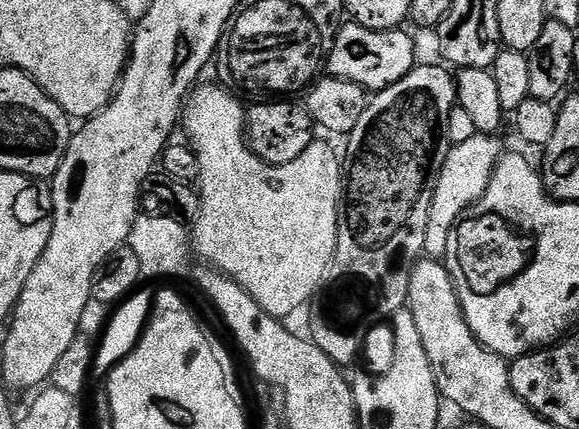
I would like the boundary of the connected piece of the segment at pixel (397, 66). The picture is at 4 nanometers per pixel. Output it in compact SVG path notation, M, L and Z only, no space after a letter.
M356 23L342 24L329 47L327 73L330 77L359 83L367 91L380 91L399 83L417 65L416 45L404 28L368 29Z

